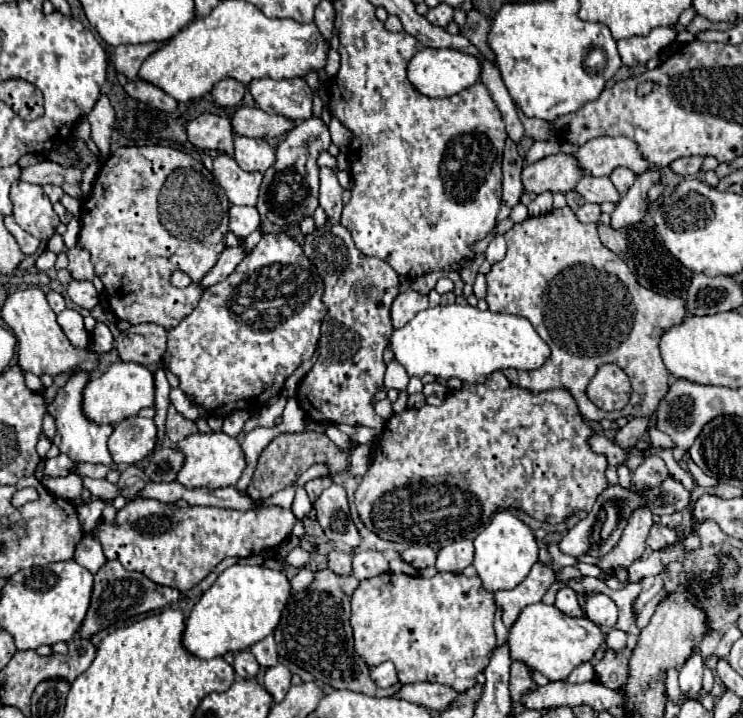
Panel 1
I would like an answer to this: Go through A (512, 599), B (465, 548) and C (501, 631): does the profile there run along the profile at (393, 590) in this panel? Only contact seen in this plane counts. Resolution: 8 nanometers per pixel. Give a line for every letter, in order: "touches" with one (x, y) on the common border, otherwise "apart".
A: touches (494, 601)
B: touches (450, 571)
C: touches (493, 628)

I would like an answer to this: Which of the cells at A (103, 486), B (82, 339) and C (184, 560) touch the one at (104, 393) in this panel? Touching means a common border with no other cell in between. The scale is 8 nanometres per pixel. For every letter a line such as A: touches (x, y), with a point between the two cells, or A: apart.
A: apart
B: apart
C: apart

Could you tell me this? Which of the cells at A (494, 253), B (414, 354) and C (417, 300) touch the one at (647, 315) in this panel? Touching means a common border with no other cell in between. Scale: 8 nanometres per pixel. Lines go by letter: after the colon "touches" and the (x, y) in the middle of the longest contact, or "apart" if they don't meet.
A: touches (506, 250)
B: touches (534, 330)
C: apart

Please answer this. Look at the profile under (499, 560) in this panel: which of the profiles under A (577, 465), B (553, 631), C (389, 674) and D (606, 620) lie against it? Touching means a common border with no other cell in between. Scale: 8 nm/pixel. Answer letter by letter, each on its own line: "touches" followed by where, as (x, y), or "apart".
A: touches (491, 518)
B: apart
C: apart
D: apart

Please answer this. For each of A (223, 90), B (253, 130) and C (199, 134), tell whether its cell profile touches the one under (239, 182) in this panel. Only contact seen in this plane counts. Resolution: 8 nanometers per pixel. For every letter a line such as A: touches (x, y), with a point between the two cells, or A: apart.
A: apart
B: apart
C: touches (227, 155)

